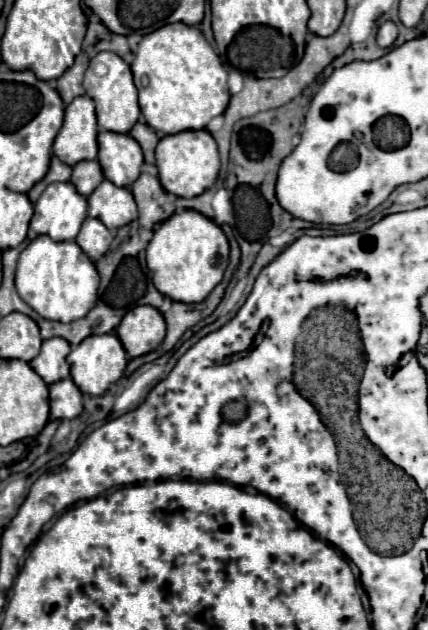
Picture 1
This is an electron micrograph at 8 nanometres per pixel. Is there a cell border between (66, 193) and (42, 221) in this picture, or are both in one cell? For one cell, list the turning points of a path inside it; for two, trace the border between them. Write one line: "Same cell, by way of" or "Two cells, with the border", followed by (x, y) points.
Same cell, by way of (57, 207)

